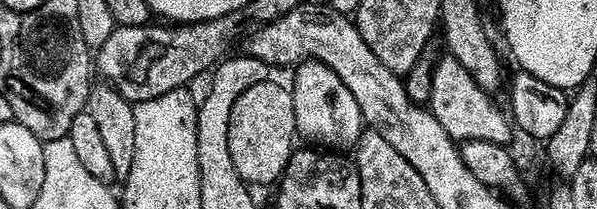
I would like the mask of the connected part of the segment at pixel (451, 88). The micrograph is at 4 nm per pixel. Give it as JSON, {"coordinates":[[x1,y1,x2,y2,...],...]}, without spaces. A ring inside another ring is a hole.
{"coordinates":[[443,56,436,61,429,109,437,124,441,124,445,132,449,132,455,143,485,140,489,144,501,144,506,147,512,145,512,119,505,113,504,107,502,110,494,100,490,93,478,86,473,76,455,58]]}

